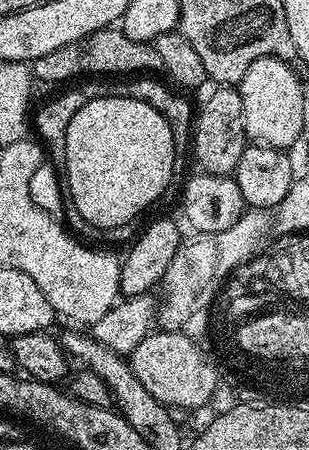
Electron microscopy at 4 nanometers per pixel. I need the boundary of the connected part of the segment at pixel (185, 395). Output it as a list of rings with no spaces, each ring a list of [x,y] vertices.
[[[153,330],[146,338],[142,338],[142,342],[138,342],[138,346],[134,346],[132,355],[127,357],[127,362],[134,370],[138,382],[142,382],[142,386],[146,386],[146,390],[154,394],[159,404],[172,410],[202,406],[204,408],[218,387],[217,365],[205,355],[201,345],[195,339],[192,341],[186,333],[184,330]]]

